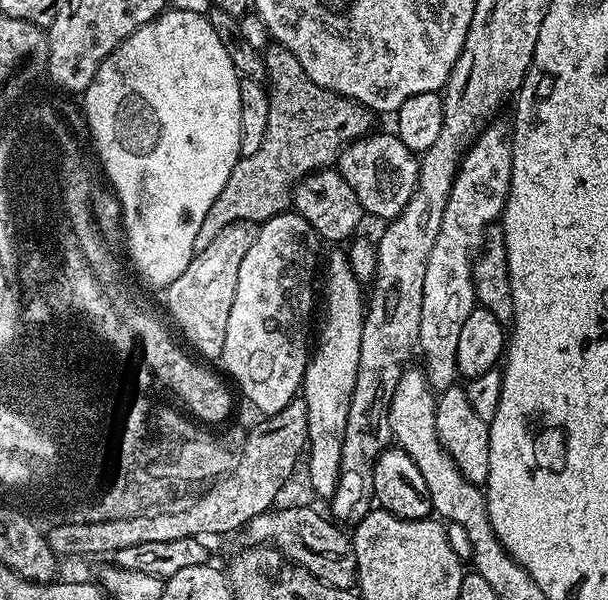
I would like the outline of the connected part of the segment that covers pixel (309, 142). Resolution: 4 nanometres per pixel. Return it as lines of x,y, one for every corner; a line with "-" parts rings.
271,43
266,46
261,59
266,67
265,80
270,94
264,143
260,143
254,154
242,157
236,167
232,167
228,183
224,183
220,195
216,195
216,203
208,207
208,215
204,215
200,231
196,231
195,253
204,251
228,223
261,223
287,212
292,205
294,187
302,178
319,169
331,168
345,145
355,137
367,136
375,128
376,117
370,108
312,83
288,47

